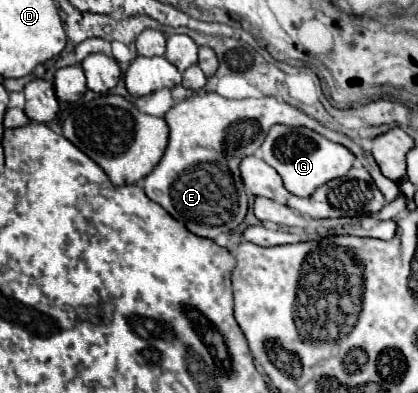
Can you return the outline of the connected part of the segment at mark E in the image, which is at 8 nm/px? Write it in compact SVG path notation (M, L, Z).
M216 92L194 94L192 98L176 102L166 112L164 120L170 128L168 146L158 166L142 180L142 188L150 200L158 202L172 218L176 218L180 224L184 224L192 234L200 238L214 240L218 234L232 232L242 224L246 216L246 192L240 180L238 166L242 158L252 156L260 148L270 126L274 124L312 128L328 140L340 142L370 172L386 202L392 202L392 198L396 198L396 194L400 192L396 182L380 174L370 152L362 150L348 136L326 128L324 124L306 116L298 108L286 102L278 102L272 96L228 100L218 96Z

